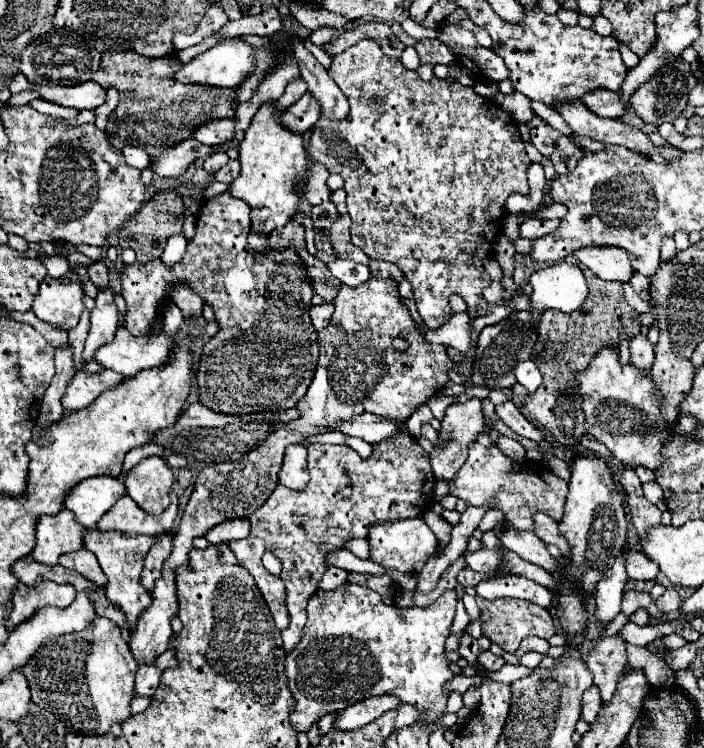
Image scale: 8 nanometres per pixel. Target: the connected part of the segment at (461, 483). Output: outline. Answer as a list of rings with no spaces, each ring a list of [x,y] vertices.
[[[470,443],[468,459],[454,477],[454,487],[450,489],[450,495],[466,499],[474,507],[490,505],[492,509],[500,509],[504,513],[504,521],[518,531],[536,531],[534,515],[538,511],[550,515],[556,521],[562,519],[564,497],[558,499],[558,493],[554,493],[560,491],[560,483],[564,483],[564,479],[554,473],[542,473],[538,477],[538,463],[518,463],[504,455],[496,445],[484,447],[480,443]]]

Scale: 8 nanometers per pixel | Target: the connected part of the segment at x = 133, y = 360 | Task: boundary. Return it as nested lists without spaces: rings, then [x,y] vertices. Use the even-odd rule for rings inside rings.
[[[170,305],[168,311],[164,313],[166,321],[164,321],[164,329],[162,329],[160,333],[148,335],[148,337],[134,337],[126,327],[122,327],[122,329],[116,331],[116,337],[114,337],[112,343],[108,343],[108,345],[104,345],[104,347],[100,347],[100,349],[96,351],[94,359],[96,359],[102,367],[112,369],[112,371],[116,371],[116,373],[122,373],[124,377],[134,377],[134,375],[138,375],[138,373],[144,371],[144,369],[158,369],[158,367],[162,367],[162,365],[168,361],[170,353],[172,353],[172,347],[174,347],[174,343],[176,343],[178,329],[180,329],[180,325],[182,325],[182,321],[184,321],[180,313],[174,313],[174,309],[178,309],[178,307],[176,307],[176,305]]]

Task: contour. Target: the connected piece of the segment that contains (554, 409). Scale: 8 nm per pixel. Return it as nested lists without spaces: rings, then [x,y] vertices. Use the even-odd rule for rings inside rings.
[[[568,255],[566,261],[582,269],[590,287],[590,295],[576,313],[560,313],[556,309],[544,311],[538,327],[540,337],[532,351],[532,361],[540,369],[544,381],[536,389],[536,393],[526,399],[524,405],[528,413],[554,435],[556,441],[560,441],[562,445],[576,445],[578,439],[584,435],[584,411],[580,401],[582,395],[578,393],[578,375],[590,365],[594,353],[600,347],[618,345],[620,329],[626,331],[628,339],[640,333],[640,313],[636,313],[626,303],[620,281],[604,281],[596,277],[588,267],[582,267],[582,263],[574,255]]]

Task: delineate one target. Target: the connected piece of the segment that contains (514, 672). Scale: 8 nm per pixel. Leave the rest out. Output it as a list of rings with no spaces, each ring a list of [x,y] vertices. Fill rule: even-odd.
[[[504,665],[500,671],[496,673],[488,673],[492,679],[496,681],[502,681],[502,683],[512,683],[516,679],[522,679],[522,677],[528,677],[532,675],[532,669],[530,667],[524,667],[524,665]]]

